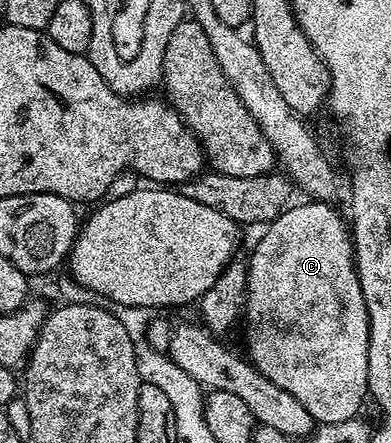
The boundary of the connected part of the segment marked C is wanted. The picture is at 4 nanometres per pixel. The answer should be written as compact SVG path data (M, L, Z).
M303 200L300 206L288 205L282 214L277 215L272 222L266 223L263 235L255 246L251 258L247 262L247 301L245 303L245 322L247 318L247 351L246 357L251 365L264 374L277 388L289 392L303 407L305 412L319 424L337 425L350 418L356 417L363 406L363 398L368 397L367 377L369 376L369 312L365 312L365 296L361 296L361 284L355 271L355 243L349 222L328 202Z

